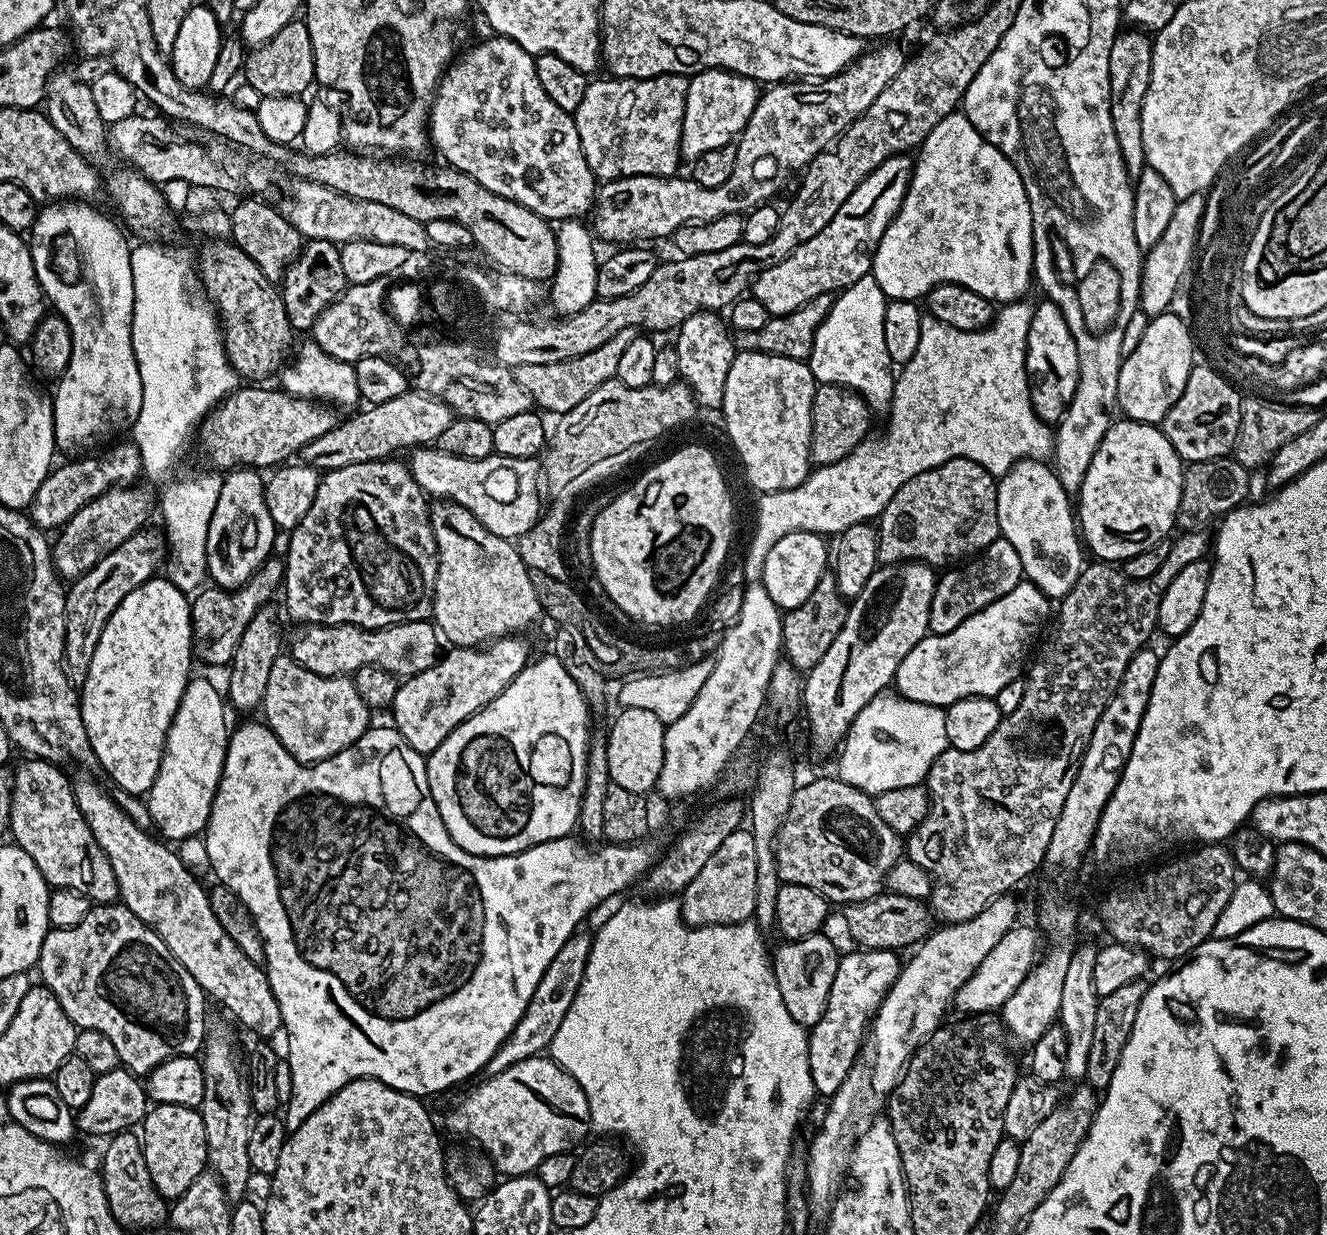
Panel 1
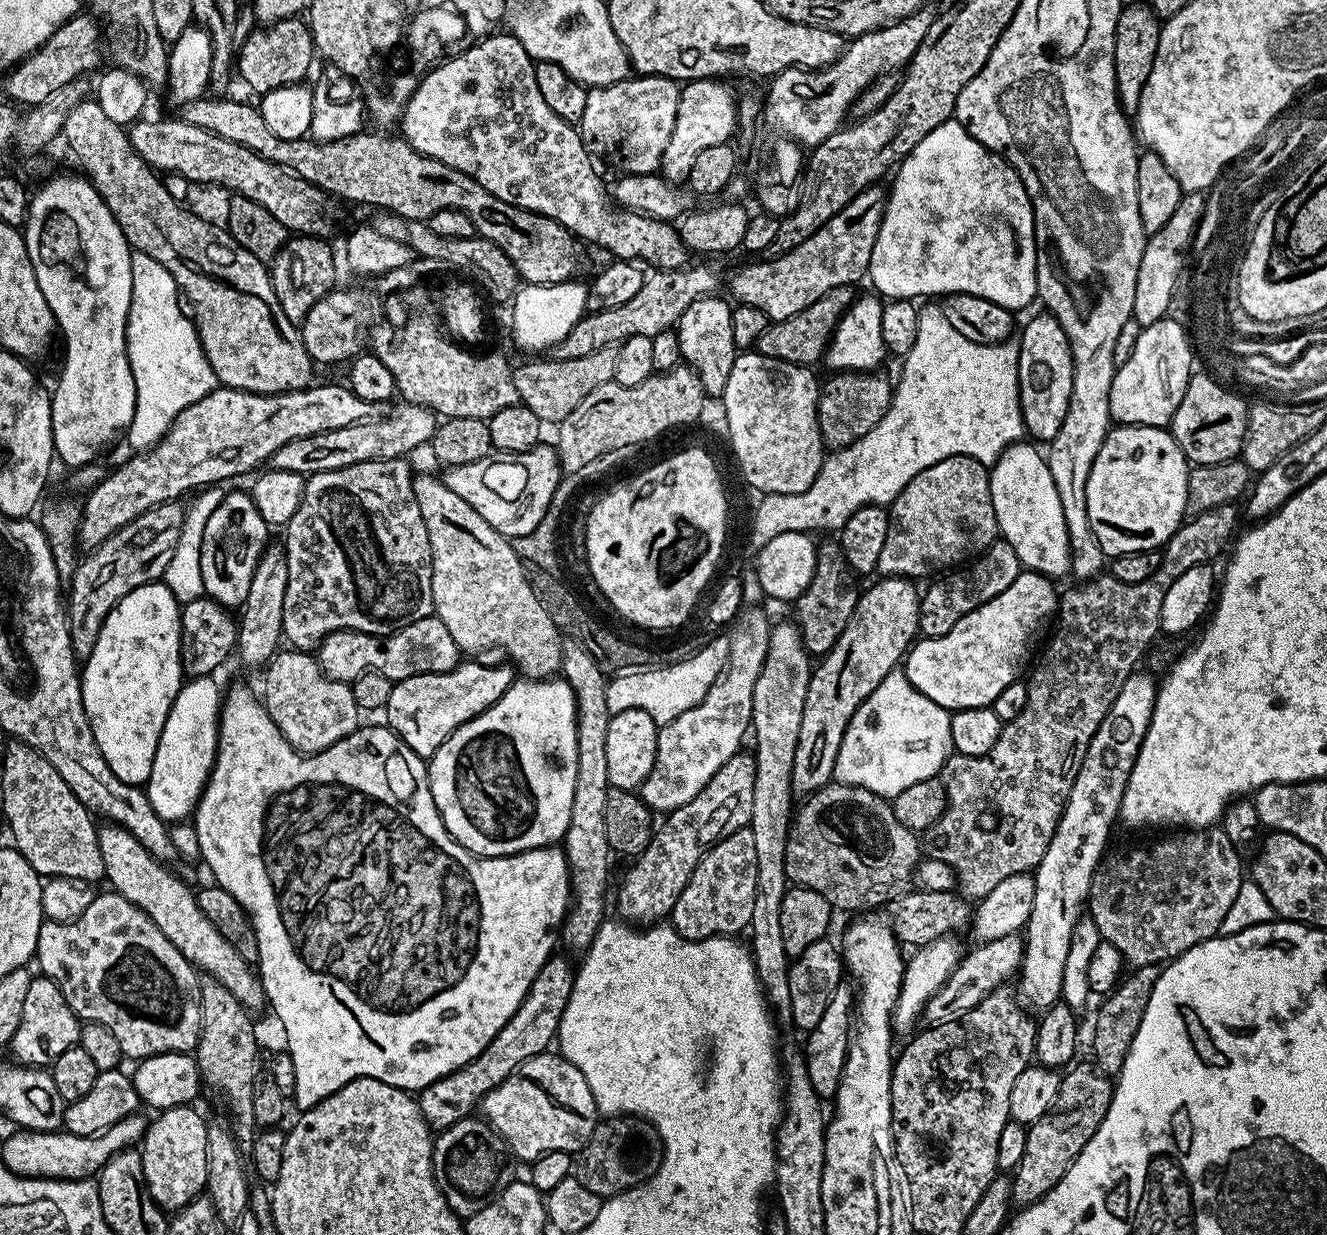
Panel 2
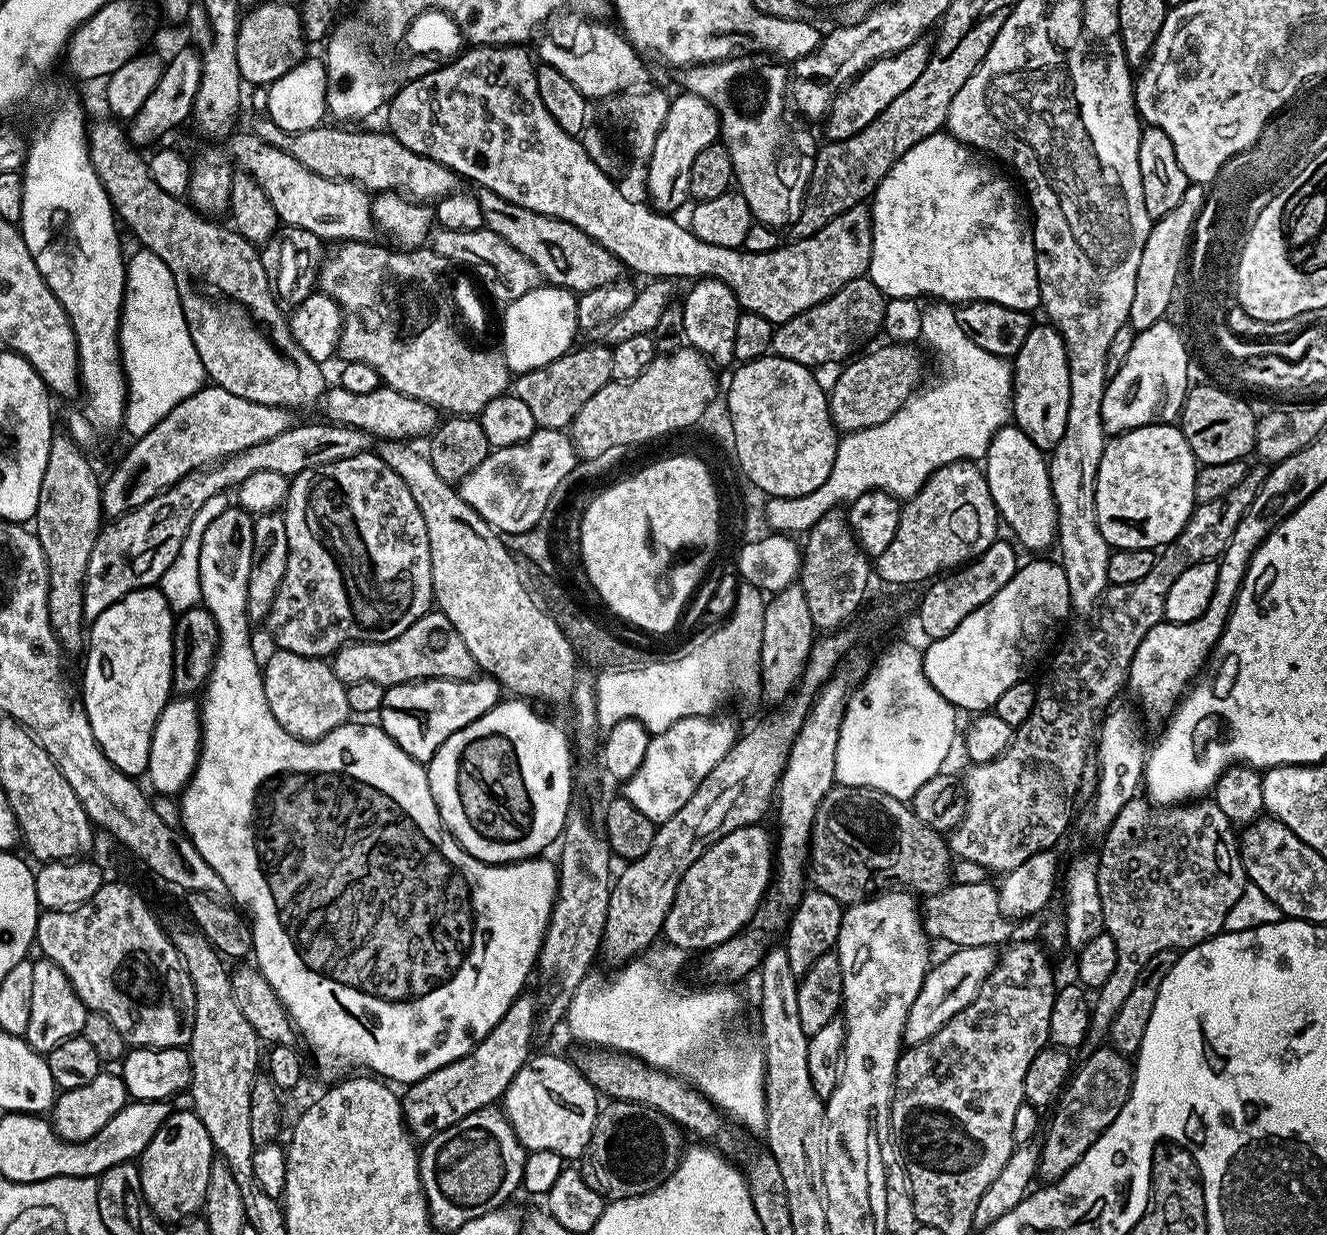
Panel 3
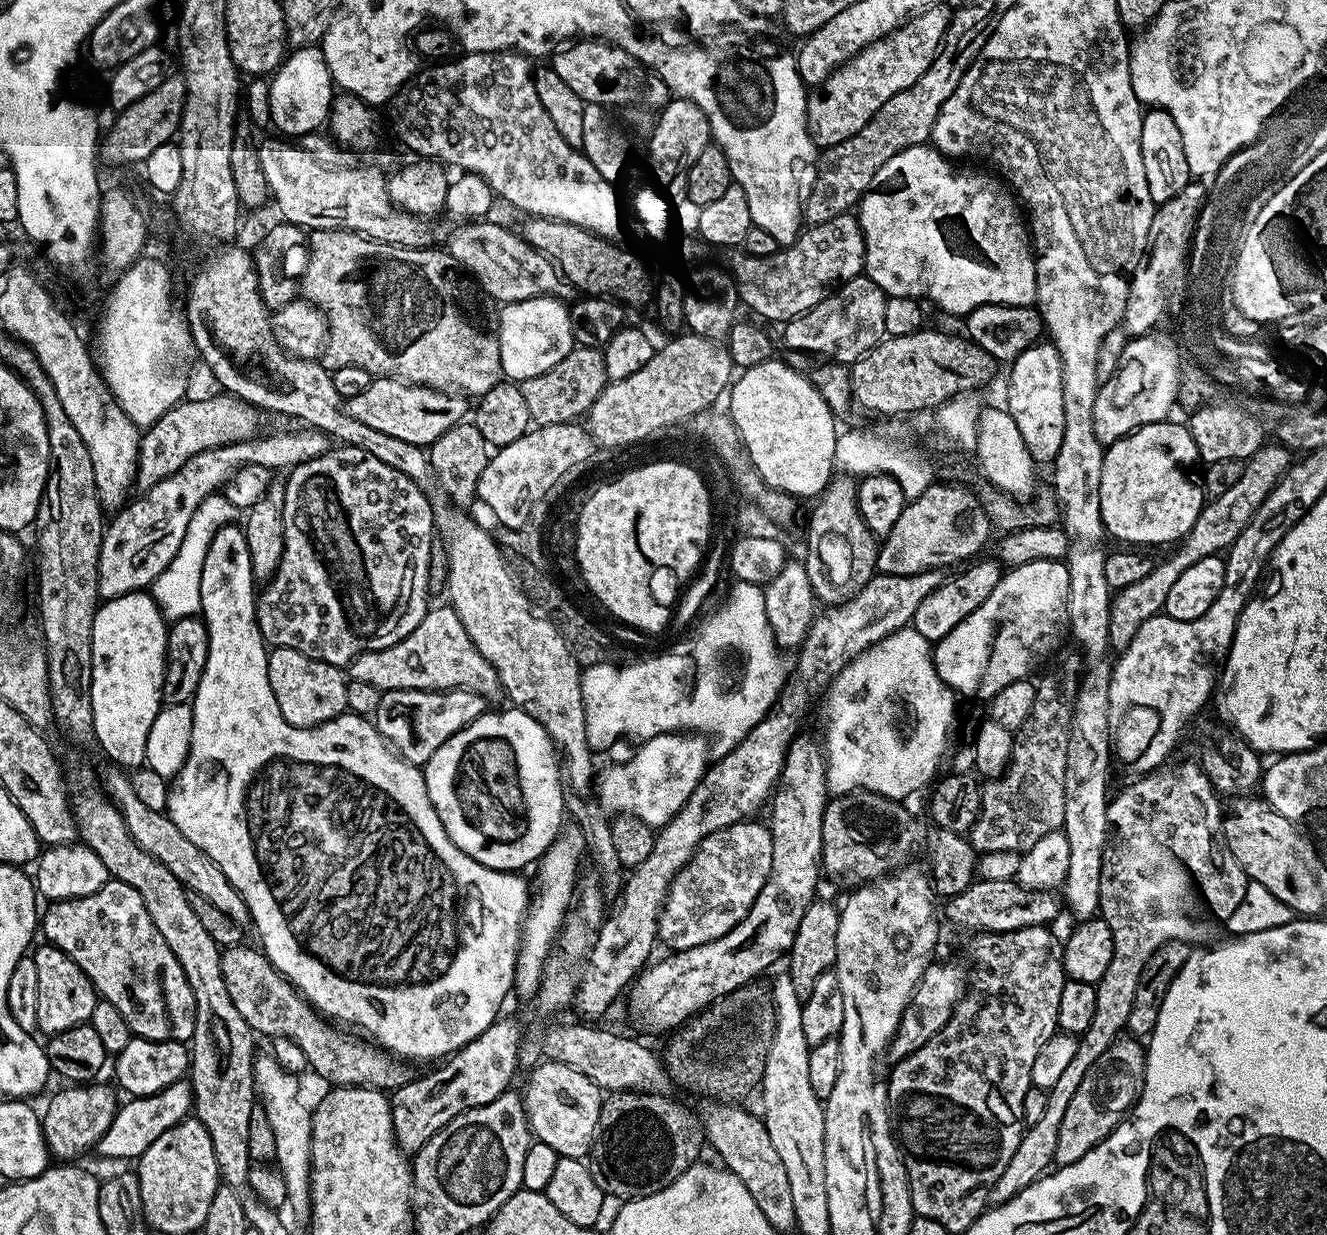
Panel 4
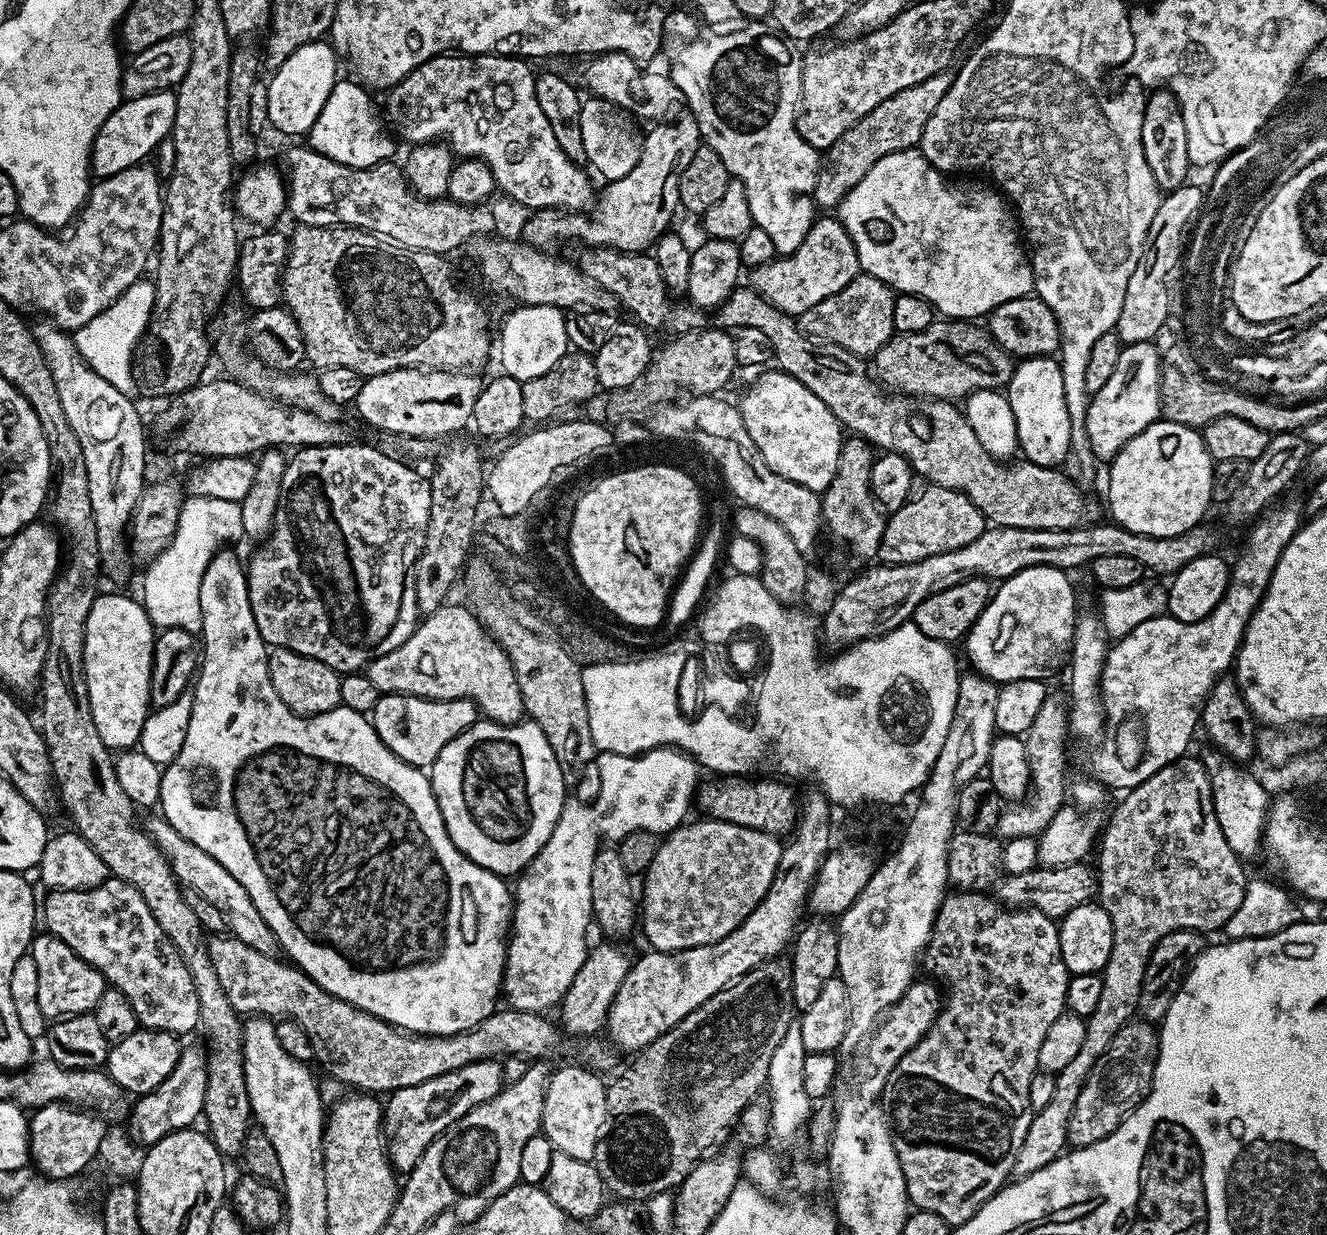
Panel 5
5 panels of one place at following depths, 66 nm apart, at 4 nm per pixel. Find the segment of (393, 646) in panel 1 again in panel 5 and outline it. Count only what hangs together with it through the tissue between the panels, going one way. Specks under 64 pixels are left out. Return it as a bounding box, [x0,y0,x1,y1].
[366,602,526,724]

